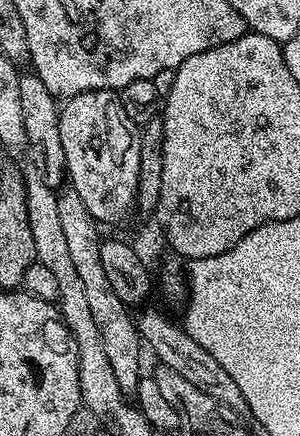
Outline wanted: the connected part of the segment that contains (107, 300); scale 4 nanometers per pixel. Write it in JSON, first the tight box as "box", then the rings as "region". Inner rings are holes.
{"box":[57,189,145,396],"region":[[[70,189],[58,192],[57,214],[61,216],[61,230],[65,236],[65,242],[69,248],[69,254],[73,260],[73,266],[77,274],[81,276],[81,286],[85,288],[85,301],[93,317],[97,329],[101,329],[101,342],[105,344],[105,353],[109,357],[109,366],[117,376],[117,385],[123,390],[123,394],[134,396],[141,378],[139,372],[139,358],[145,354],[144,344],[141,342],[138,329],[135,327],[136,318],[132,315],[128,306],[123,304],[112,286],[108,277],[105,277],[104,266],[101,265],[100,224],[85,209],[85,201],[77,197],[77,193]]]}

